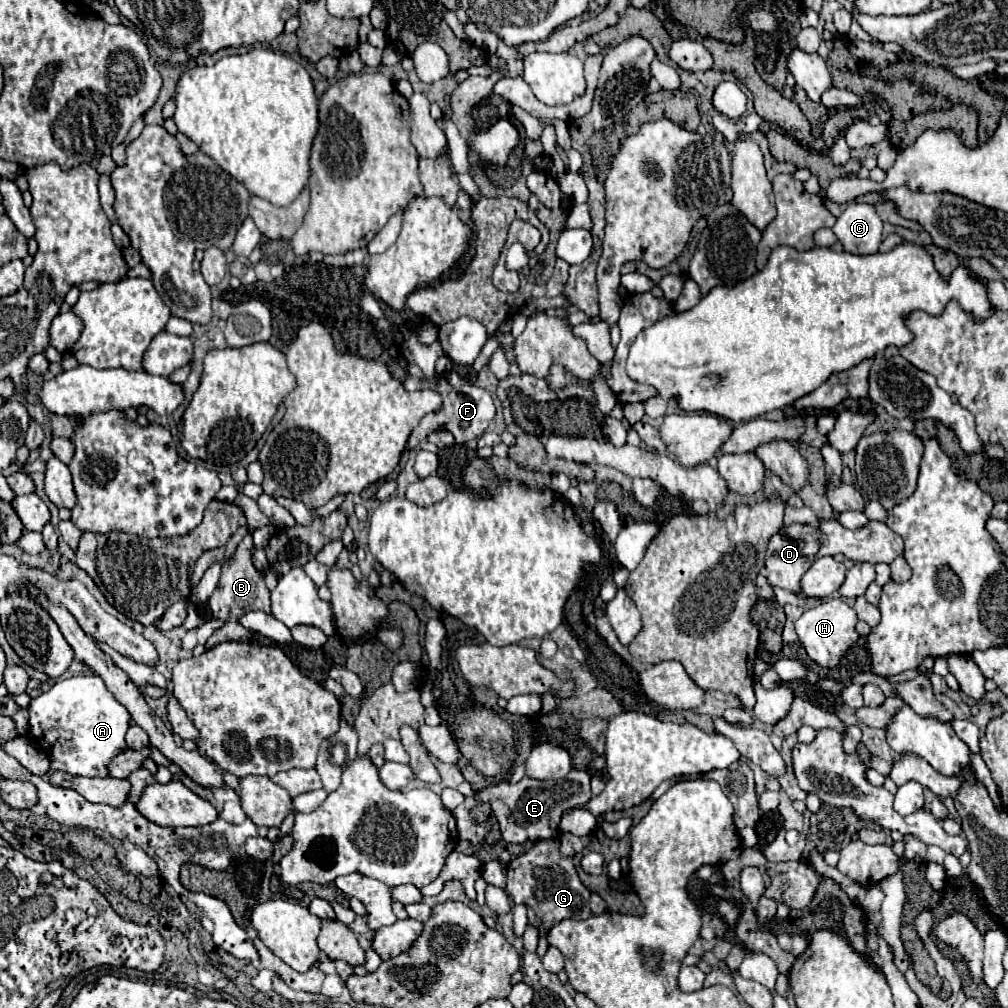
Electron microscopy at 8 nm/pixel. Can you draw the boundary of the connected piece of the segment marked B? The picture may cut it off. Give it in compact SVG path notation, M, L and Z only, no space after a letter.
M244 537L244 541L240 541L240 545L236 547L234 555L222 563L220 583L218 583L216 591L212 593L212 599L208 603L212 609L212 615L226 619L226 625L222 629L214 631L214 635L206 641L206 649L214 647L222 641L246 641L248 639L248 637L234 637L234 619L238 615L254 611L254 609L262 609L262 611L270 613L270 591L264 585L262 573L252 565L252 539L250 537Z

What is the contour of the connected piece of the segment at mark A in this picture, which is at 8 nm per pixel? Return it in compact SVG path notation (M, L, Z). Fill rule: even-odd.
M74 675L70 679L58 679L50 691L42 693L40 697L30 701L30 737L46 751L50 757L50 769L52 771L66 771L72 775L82 777L106 777L106 765L108 761L124 751L126 741L124 735L128 731L130 715L122 703L116 701L116 697L108 691L104 681L98 675Z

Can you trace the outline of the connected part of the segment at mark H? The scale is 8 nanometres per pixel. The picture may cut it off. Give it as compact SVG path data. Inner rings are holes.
M834 597L830 601L822 601L820 605L804 611L802 617L796 621L796 633L812 661L816 661L822 667L836 667L840 657L848 651L848 647L852 647L858 641L854 629L856 623L858 623L856 611L840 597Z

